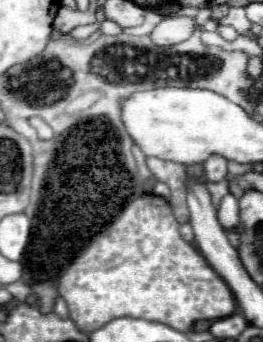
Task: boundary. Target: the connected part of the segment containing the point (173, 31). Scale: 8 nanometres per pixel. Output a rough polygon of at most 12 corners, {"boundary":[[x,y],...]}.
{"boundary":[[167,16],[151,32],[157,46],[173,46],[197,30],[191,16]]}

